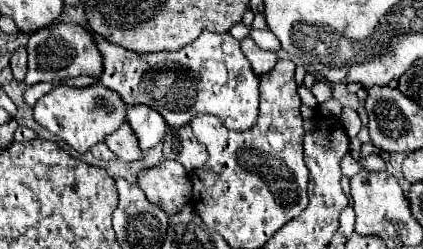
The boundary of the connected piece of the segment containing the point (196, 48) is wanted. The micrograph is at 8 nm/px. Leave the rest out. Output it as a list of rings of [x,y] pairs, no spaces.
[[[89,30],[103,58],[101,84],[115,90],[129,106],[147,104],[155,108],[169,126],[187,124],[193,116],[213,114],[231,130],[247,130],[257,120],[259,78],[243,56],[239,42],[229,34],[203,30],[197,40],[177,52],[137,54],[107,42]]]

